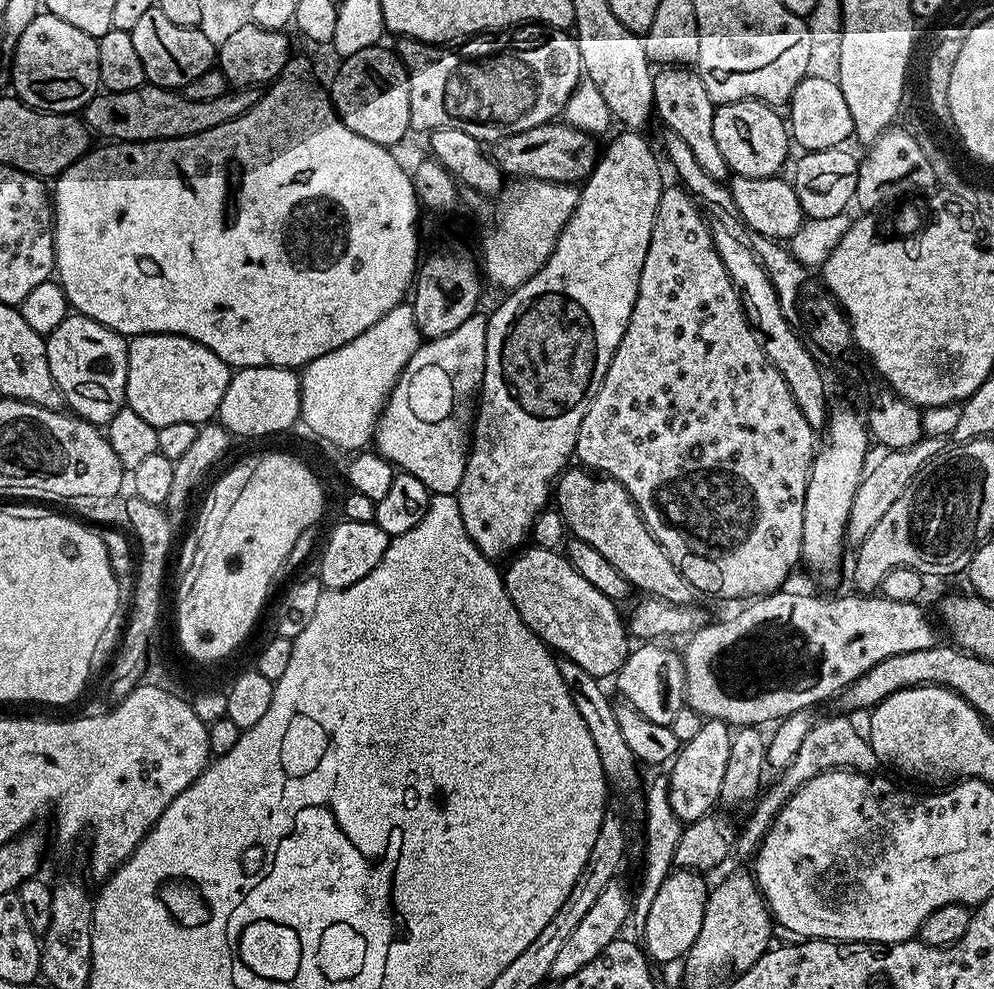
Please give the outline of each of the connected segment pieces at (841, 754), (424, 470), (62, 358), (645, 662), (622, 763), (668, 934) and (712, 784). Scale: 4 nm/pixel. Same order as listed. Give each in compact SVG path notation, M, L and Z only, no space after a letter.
M832 716L822 722L817 721L809 730L802 745L798 749L797 756L786 769L781 771L782 776L777 786L765 789L753 803L754 811L747 818L746 824L739 829L736 841L733 846L733 855L737 858L751 859L760 848L761 841L769 832L776 815L784 807L785 802L802 785L814 778L818 773L829 772L833 770L847 770L860 772L864 775L873 775L880 768L877 755L867 737L860 731L858 732L855 724L844 716Z
M477 314L466 318L454 334L446 334L437 340L424 340L401 370L375 426L375 451L399 471L414 474L414 478L418 478L428 487L429 493L436 496L452 496L458 490L466 470L478 393L484 381L487 329L488 316Z
M70 314L46 338L46 358L50 362L50 374L54 378L56 388L64 395L64 403L75 415L90 424L106 426L118 410L126 407L126 370L128 369L128 340L114 330L110 330L102 322L94 322L94 318Z
M644 642L633 647L624 659L624 665L614 677L616 688L623 699L638 714L650 718L658 726L671 726L678 710L686 706L686 678L684 677L684 658L679 651L671 652L660 642Z
M560 658L556 665L570 690L570 698L574 698L574 706L578 706L578 714L582 714L582 722L586 722L586 730L590 730L590 738L594 738L594 746L598 746L598 758L602 758L602 770L609 785L628 788L640 780L641 769L638 767L636 755L626 746L626 738L622 738L622 730L618 727L618 718L614 718L613 701L608 701L604 688L597 677L586 674L582 666Z
M672 870L658 888L658 892L647 901L648 913L644 916L644 940L642 947L653 961L668 964L688 955L698 930L702 930L702 914L706 914L710 884L699 871Z
M723 720L703 721L698 734L681 745L668 770L669 802L676 816L684 824L694 823L709 815L719 803L723 775L730 758L731 729Z

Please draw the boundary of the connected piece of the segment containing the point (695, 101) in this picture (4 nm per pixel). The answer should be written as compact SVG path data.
M664 66L653 75L652 89L652 107L658 120L660 116L661 125L674 130L674 134L679 134L690 145L690 150L694 150L694 158L698 158L698 166L702 166L706 174L723 181L730 169L722 158L722 150L718 150L718 142L714 142L714 114L717 105L712 103L710 94L706 94L706 86L702 86L699 74L688 66Z

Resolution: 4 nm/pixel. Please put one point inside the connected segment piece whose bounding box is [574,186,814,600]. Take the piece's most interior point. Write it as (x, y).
(697, 425)

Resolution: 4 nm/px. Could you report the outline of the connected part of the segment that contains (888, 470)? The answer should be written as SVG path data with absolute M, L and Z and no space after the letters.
M925 435L914 446L885 451L883 453L885 456L873 468L871 465L865 471L858 490L854 494L854 502L850 506L848 515L846 540L849 545L860 545L870 534L870 530L874 530L874 526L878 526L878 521L884 517L886 510L890 510L890 506L894 506L894 502L898 502L898 498L902 498L906 486L910 486L910 482L918 474L918 470L922 466L926 466L926 462L930 462L934 457L946 451L944 443L946 440L943 436Z

